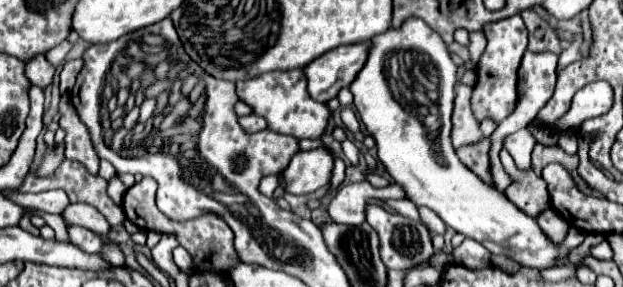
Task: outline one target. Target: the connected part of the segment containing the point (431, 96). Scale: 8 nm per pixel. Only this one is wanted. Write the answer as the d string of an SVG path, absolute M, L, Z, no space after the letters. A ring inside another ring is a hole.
M412 17L400 29L388 29L372 39L368 61L352 81L350 91L354 93L354 107L366 125L366 131L376 141L378 161L386 167L394 183L406 191L408 201L416 207L432 209L448 227L482 243L490 253L508 255L520 265L536 269L564 263L570 249L584 241L580 229L570 227L562 243L552 243L538 227L536 219L520 211L502 191L472 175L458 159L450 143L450 115L454 85L458 81L456 69L440 35L422 19ZM394 47L412 51L404 49L394 53ZM386 55L390 57L386 59Z

